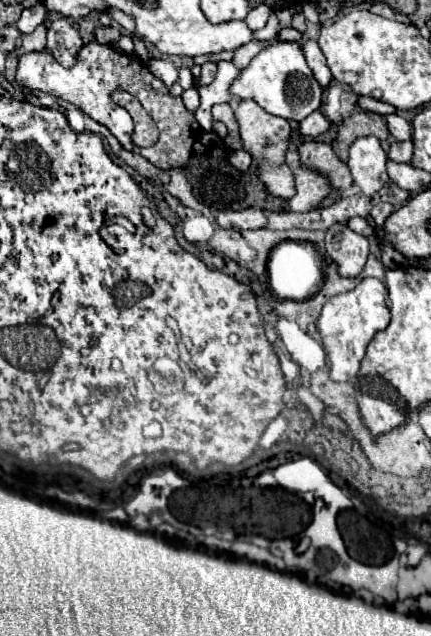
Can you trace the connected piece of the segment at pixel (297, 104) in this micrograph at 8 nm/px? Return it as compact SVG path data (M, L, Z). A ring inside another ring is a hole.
M273 43L257 57L251 59L251 63L239 71L239 77L231 83L229 93L239 99L253 99L257 101L267 113L283 117L287 121L301 121L309 113L321 107L321 87L317 79L313 77L313 71L309 69L305 55L301 51L299 43ZM305 89L305 91L299 91Z

